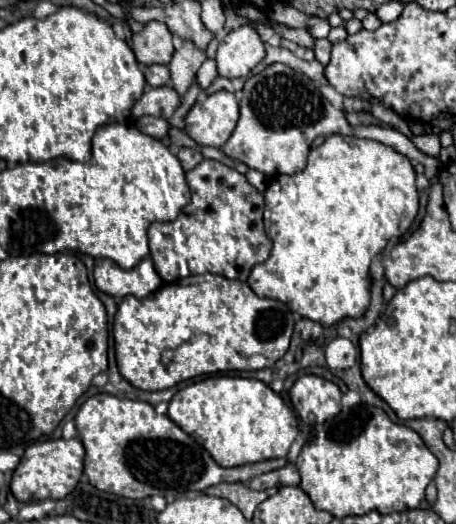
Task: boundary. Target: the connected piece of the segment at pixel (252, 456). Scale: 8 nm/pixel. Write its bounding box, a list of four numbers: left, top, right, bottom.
[167,376,299,468]

